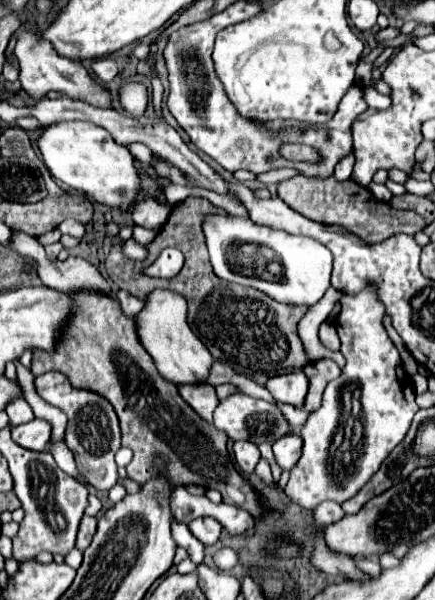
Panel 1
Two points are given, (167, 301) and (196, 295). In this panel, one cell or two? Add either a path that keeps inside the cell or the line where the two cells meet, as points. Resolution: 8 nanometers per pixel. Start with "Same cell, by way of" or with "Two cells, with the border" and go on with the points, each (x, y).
Two cells, with the border (143, 300), (155, 289), (171, 290), (182, 295), (188, 303), (188, 324), (191, 326), (193, 333), (209, 349), (214, 360)

